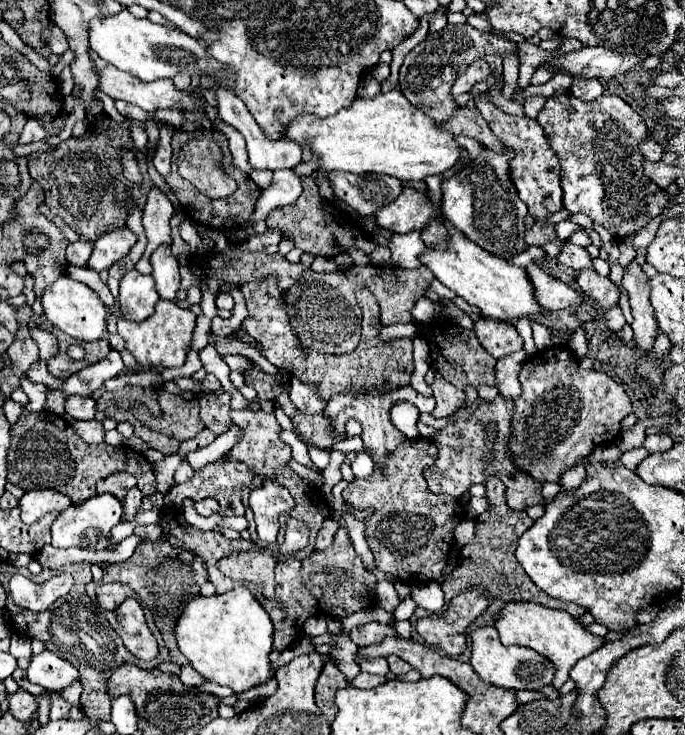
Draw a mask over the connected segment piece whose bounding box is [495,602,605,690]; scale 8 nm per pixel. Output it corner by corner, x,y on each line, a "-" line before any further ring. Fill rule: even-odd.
509,602
501,610
501,616
495,622
495,628
499,630
501,642
505,646
509,646
509,644
527,646
527,648
533,648
535,652
543,654
545,658
549,658
551,664
555,666
553,686
557,690
569,678
569,670
573,668
573,662
577,662
583,656
589,656
591,652
595,652
597,648
601,648
605,644
605,638
591,634
587,630
587,626
583,626
569,612
565,612
565,610
551,610
551,608
533,604
533,602

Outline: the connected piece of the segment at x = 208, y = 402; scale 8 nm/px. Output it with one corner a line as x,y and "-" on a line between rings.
227,392
213,396
213,394
199,394
201,398
201,420
205,428
209,428
215,436
231,430
233,422
229,418
229,400

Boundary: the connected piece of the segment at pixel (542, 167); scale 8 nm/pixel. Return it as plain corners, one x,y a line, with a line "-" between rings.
475,100
475,102
477,102
477,108
481,110
483,118
487,120
489,128
493,130
493,134
503,144
507,144
515,150
515,158
511,160
511,178
519,190
519,198
529,206
529,214
533,214
537,218
537,224
525,234
525,242
529,246
543,246
543,244
551,242
557,234
555,234
553,226
545,224
545,218
547,218
547,214
561,210
561,194
563,192
561,192
561,184
559,184
559,162
547,144
543,128
533,118
505,114
495,104
485,102
485,100

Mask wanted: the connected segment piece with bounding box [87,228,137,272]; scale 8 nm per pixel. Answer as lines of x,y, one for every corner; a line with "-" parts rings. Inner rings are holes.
121,228
117,232
109,232
101,236
97,242
93,242
93,252
87,262
87,266
95,272
101,272
105,268
111,268
113,262
117,262
129,248
137,242
137,236
129,232
127,228

